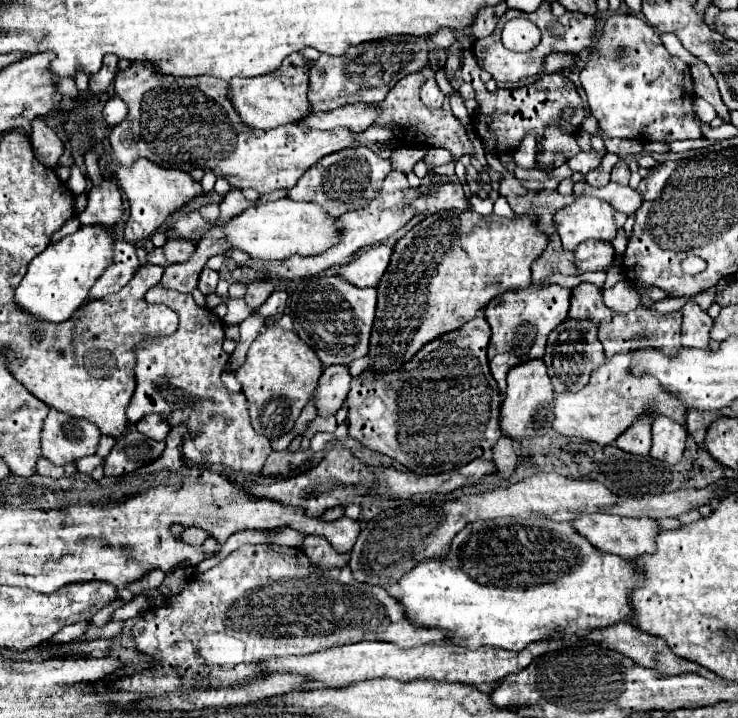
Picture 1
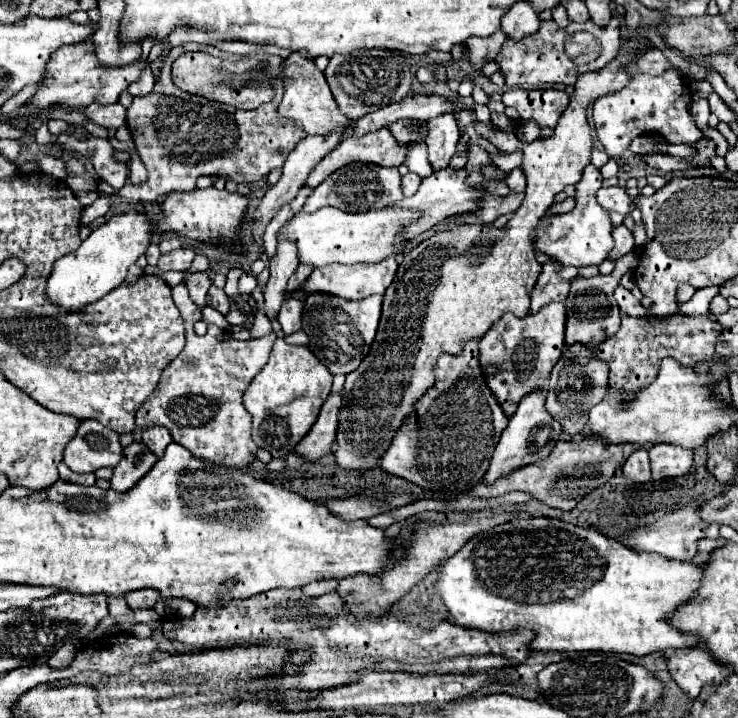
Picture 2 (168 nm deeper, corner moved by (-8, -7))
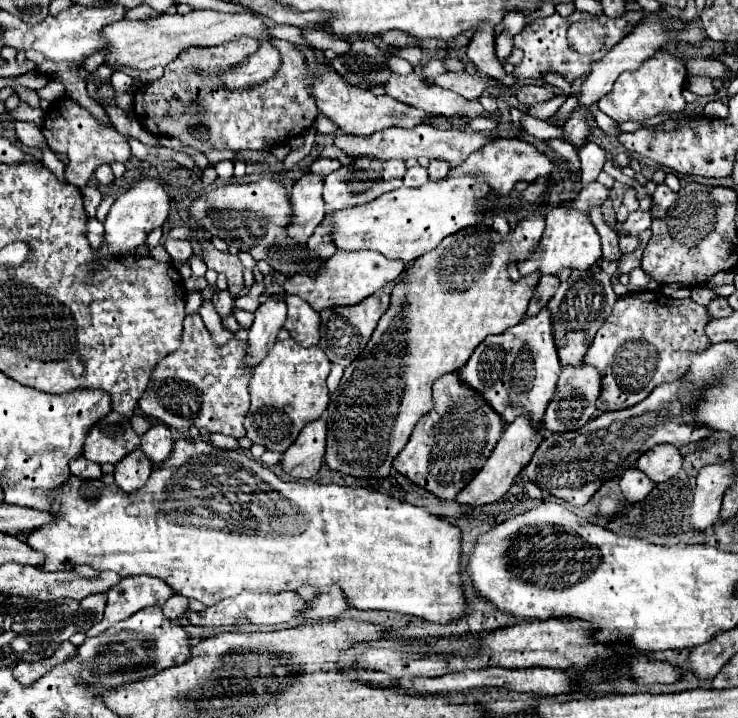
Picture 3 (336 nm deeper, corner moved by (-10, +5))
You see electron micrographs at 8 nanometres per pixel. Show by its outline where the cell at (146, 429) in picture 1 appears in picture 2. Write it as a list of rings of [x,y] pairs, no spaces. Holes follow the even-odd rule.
[[[152,426],[152,428],[146,428],[146,430],[144,430],[142,442],[144,442],[158,458],[162,458],[166,446],[172,442],[172,436],[170,436],[170,432],[168,432],[164,426]]]

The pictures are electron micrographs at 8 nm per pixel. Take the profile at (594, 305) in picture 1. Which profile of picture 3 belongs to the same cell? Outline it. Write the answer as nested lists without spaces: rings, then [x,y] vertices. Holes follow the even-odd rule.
[[[592,270],[572,272],[568,276],[568,280],[560,282],[558,292],[548,302],[546,308],[550,310],[552,334],[554,334],[554,342],[556,342],[558,358],[560,358],[562,366],[580,366],[582,364],[582,358],[584,358],[588,346],[592,344],[596,332],[600,330],[600,326],[604,324],[608,314],[612,312],[612,306],[616,300],[618,300],[618,296],[614,294],[612,284],[604,272],[600,272],[600,274],[596,274]]]

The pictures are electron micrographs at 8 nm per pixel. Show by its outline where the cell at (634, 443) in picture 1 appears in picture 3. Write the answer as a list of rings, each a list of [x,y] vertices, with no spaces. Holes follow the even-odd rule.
[[[630,468],[620,478],[620,488],[622,488],[622,496],[624,496],[626,504],[636,506],[642,500],[646,500],[646,496],[652,492],[654,484],[648,482],[648,476],[644,476],[644,472]]]

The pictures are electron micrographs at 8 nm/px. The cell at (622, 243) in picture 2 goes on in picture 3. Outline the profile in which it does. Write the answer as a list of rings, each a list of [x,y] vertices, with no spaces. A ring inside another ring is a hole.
[[[636,210],[636,212],[632,212],[630,216],[628,216],[628,220],[626,220],[626,230],[630,232],[630,234],[638,234],[638,232],[642,232],[642,230],[648,230],[650,228],[650,224],[652,224],[652,214],[650,214],[650,210]]]

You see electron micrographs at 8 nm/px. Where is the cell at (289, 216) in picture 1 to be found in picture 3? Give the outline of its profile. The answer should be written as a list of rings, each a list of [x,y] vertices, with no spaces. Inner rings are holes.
[[[450,178],[428,182],[420,188],[398,188],[364,206],[334,212],[332,238],[340,250],[374,250],[392,260],[412,264],[422,254],[434,250],[446,236],[462,228],[484,224],[484,214],[492,210],[490,186],[476,178]]]

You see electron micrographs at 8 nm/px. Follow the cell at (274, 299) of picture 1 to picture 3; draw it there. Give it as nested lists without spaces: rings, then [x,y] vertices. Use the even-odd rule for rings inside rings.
[[[288,296],[286,304],[288,304],[288,318],[284,328],[288,330],[288,334],[304,348],[316,346],[320,340],[320,314],[298,296]]]

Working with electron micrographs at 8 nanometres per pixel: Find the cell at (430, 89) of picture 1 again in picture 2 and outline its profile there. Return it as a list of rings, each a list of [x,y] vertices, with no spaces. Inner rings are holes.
[[[452,110],[428,120],[428,136],[424,142],[428,144],[428,160],[434,170],[448,166],[450,158],[456,152],[458,138],[460,130]]]

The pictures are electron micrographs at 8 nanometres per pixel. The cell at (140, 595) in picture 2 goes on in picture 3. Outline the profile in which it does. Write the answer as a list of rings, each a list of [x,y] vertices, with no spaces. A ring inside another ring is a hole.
[[[128,576],[108,592],[108,604],[102,622],[108,622],[108,628],[120,620],[126,620],[142,608],[164,604],[176,592],[164,584],[164,580],[152,576]]]

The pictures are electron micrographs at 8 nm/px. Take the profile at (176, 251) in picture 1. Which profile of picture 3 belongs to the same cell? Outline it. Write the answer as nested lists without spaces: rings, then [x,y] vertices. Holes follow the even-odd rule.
[[[168,240],[164,244],[164,248],[170,254],[170,258],[178,260],[178,262],[186,262],[192,256],[192,244],[190,244],[190,240]]]

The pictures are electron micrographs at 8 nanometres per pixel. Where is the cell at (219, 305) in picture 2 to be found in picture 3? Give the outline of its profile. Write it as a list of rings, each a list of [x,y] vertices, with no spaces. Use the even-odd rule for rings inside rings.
[[[218,290],[212,296],[212,306],[214,310],[220,314],[220,318],[226,318],[232,314],[232,306],[234,306],[234,298],[230,296],[228,290]]]

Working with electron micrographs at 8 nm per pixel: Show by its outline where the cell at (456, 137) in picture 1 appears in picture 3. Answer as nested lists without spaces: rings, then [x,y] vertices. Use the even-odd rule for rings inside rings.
[[[542,276],[540,282],[538,282],[538,288],[536,288],[536,292],[534,292],[532,300],[530,300],[526,316],[536,316],[542,308],[546,308],[548,300],[556,294],[558,284],[560,284],[558,276]]]

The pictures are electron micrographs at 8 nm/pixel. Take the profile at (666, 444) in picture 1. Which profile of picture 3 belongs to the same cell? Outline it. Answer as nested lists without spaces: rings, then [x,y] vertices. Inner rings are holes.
[[[658,444],[648,452],[644,452],[636,460],[634,468],[644,472],[654,484],[660,484],[678,474],[678,470],[682,468],[682,454],[676,446]]]

